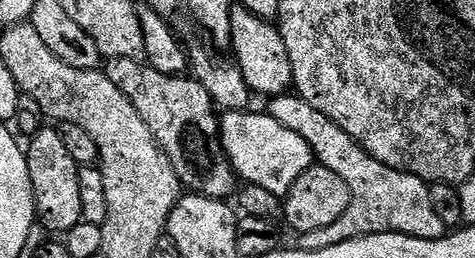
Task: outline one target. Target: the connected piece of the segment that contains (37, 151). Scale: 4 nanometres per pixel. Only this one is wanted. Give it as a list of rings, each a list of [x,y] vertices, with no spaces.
[[[45,126],[35,136],[30,137],[26,145],[29,178],[33,182],[35,195],[35,215],[40,225],[44,224],[51,232],[66,234],[73,226],[83,223],[81,214],[80,165],[73,162],[61,134],[51,126]]]

